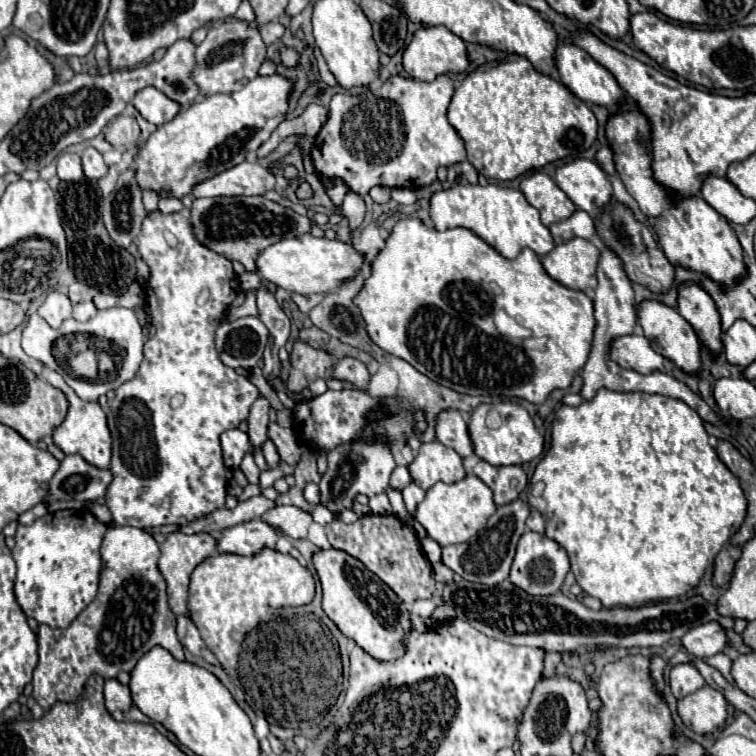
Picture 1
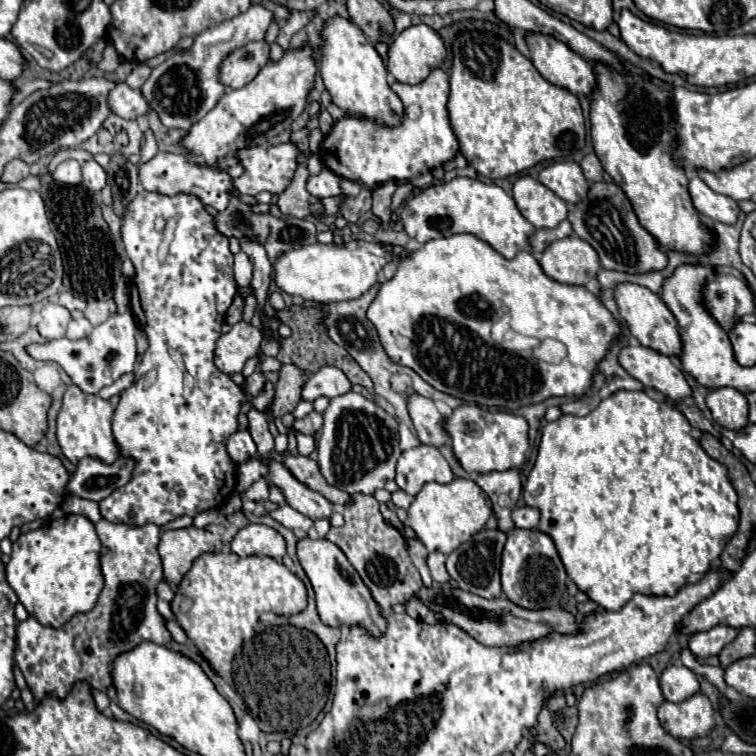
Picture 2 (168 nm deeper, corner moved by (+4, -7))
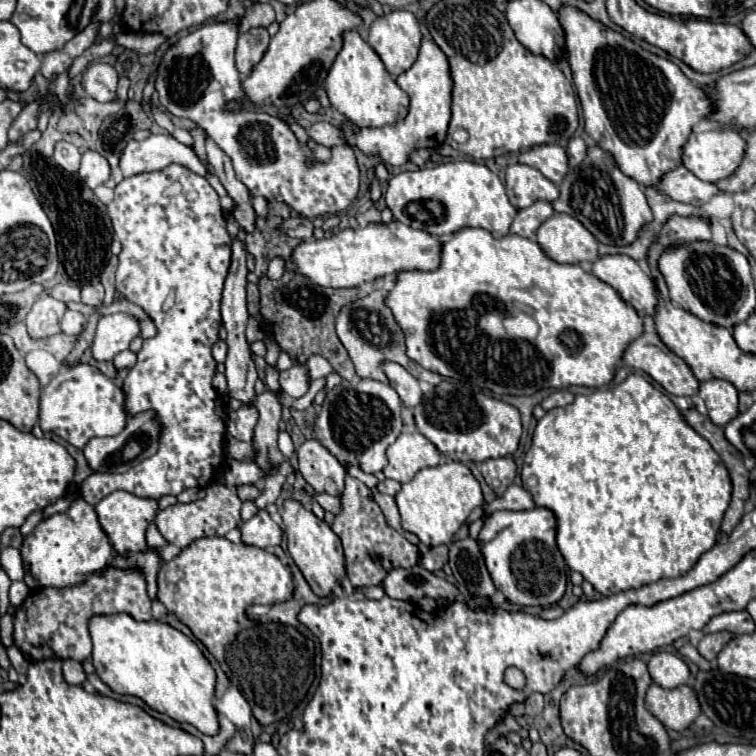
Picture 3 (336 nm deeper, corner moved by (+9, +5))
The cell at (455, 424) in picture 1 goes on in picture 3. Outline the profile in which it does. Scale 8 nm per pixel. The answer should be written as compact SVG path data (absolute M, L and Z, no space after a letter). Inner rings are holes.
M384 362L384 372L390 380L390 386L398 392L402 406L416 408L416 404L420 404L422 400L422 390L418 380L412 374L408 374L400 364L394 364L394 362Z

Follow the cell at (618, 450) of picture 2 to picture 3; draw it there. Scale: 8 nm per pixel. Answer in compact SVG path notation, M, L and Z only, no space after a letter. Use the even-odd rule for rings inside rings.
M630 374L624 382L620 382L614 388L602 388L602 390L594 390L592 394L576 396L576 400L564 408L548 410L544 418L540 418L536 424L536 434L532 436L532 446L522 466L522 482L524 488L532 494L536 506L548 508L556 514L556 544L570 570L580 572L584 580L588 580L594 586L594 590L598 590L602 596L612 596L622 590L640 588L640 584L650 584L660 578L676 578L686 574L698 562L698 558L716 544L720 522L732 498L732 482L728 470L724 468L720 456L714 452L710 442L686 424L680 410L666 394L662 394L658 388L654 388L646 378L638 374Z

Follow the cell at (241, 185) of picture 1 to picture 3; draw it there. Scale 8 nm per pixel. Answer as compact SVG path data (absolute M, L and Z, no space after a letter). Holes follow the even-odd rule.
M150 134L140 142L130 140L120 156L120 170L124 176L154 172L168 164L184 164L188 170L206 176L206 166L198 160L194 150L180 144L170 134Z

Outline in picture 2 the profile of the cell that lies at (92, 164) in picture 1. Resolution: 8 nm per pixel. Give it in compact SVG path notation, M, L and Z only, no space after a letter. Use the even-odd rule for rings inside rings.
M89 160L82 165L82 178L82 186L87 186L93 194L97 194L105 188L107 174L95 160Z

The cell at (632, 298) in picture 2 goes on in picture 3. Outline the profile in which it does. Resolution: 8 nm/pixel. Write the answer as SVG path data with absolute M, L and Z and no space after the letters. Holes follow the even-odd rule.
M602 256L592 264L594 274L610 284L620 298L630 304L640 318L656 316L656 286L630 256Z

